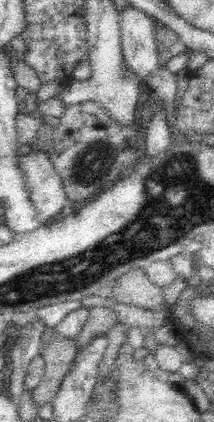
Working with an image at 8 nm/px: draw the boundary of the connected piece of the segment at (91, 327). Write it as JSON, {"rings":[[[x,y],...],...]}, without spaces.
{"rings":[[[94,307],[89,308],[89,318],[83,325],[81,332],[75,338],[75,347],[82,350],[92,340],[105,336],[108,330],[117,324],[117,313],[110,308]]]}

